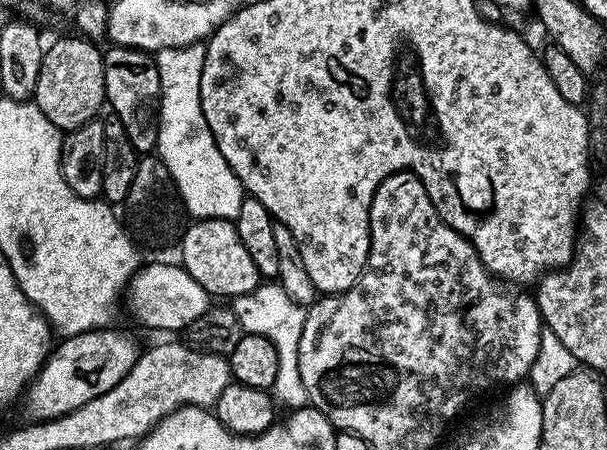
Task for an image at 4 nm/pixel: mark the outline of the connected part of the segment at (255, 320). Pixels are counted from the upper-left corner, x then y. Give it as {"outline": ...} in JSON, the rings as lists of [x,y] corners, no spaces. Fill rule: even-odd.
{"outline":[[[263,282],[251,293],[230,299],[230,309],[236,314],[244,333],[268,339],[279,356],[278,375],[275,376],[271,393],[278,403],[288,408],[305,408],[310,405],[307,388],[303,388],[303,376],[299,373],[299,339],[306,323],[306,307],[291,300],[278,282]]]}

